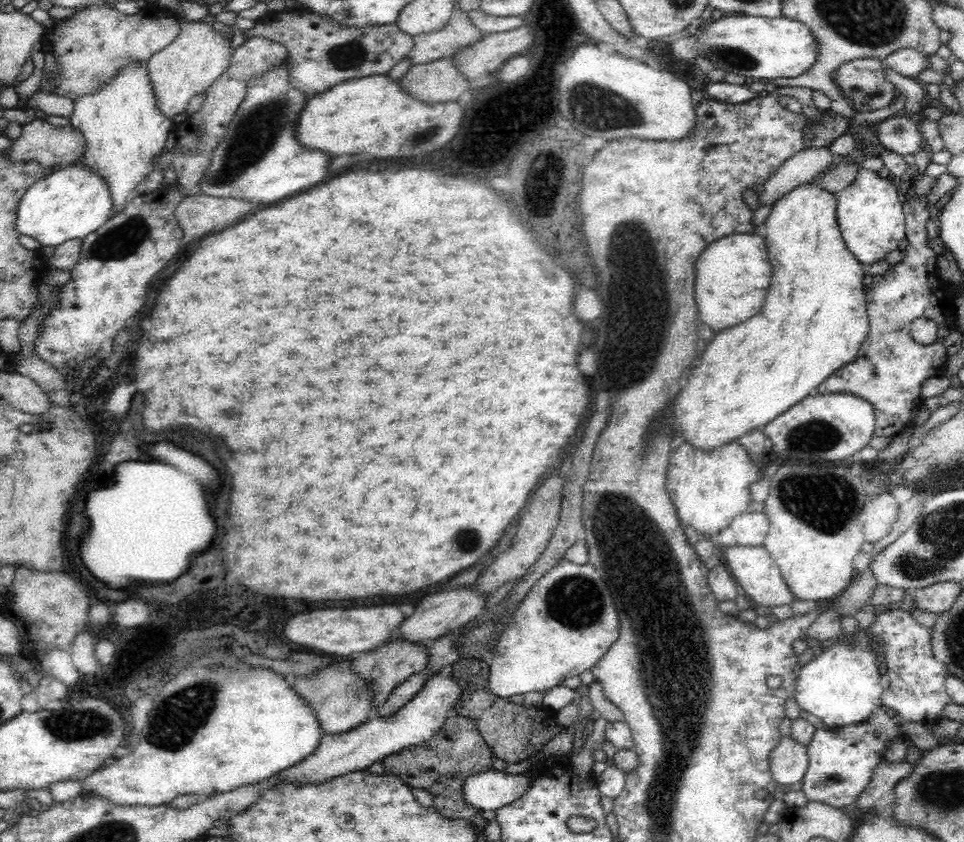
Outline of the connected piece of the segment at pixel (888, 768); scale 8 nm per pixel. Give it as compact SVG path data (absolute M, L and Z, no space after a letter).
M882 760L882 764L872 772L872 780L855 800L855 807L861 811L874 807L876 800L893 790L895 782L912 770L912 765L904 762L891 765L887 760Z

